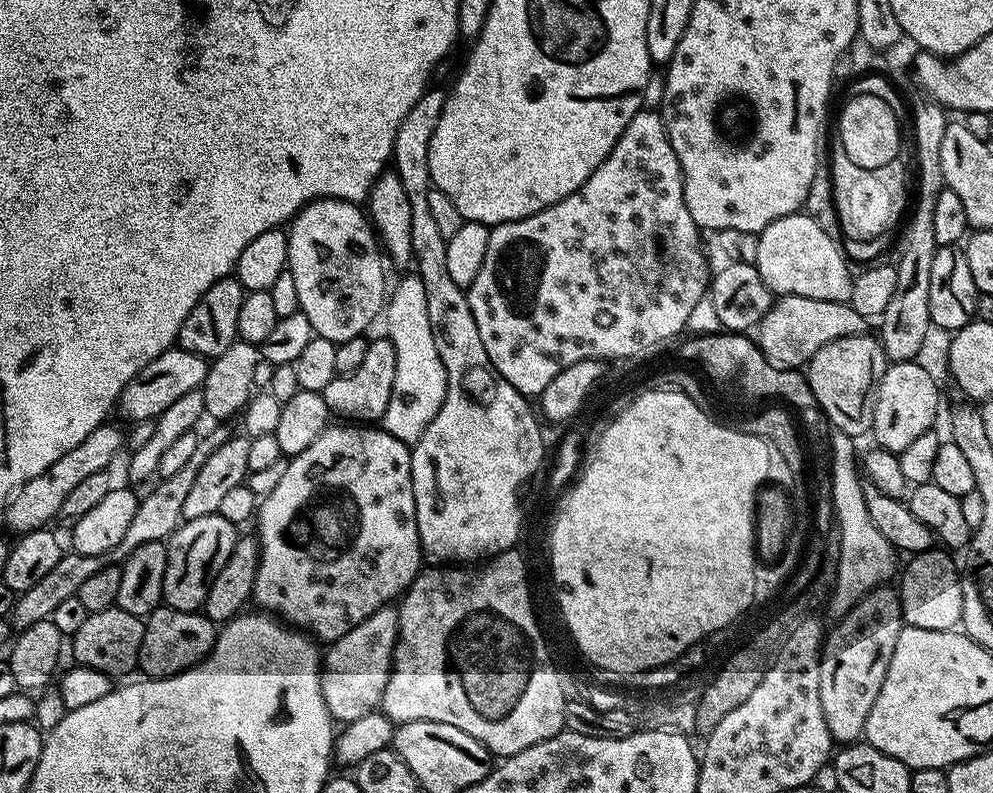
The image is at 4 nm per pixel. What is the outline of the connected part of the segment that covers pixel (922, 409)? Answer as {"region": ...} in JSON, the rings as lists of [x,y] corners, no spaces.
{"region":[[[901,360],[887,365],[878,386],[874,402],[871,439],[879,447],[899,454],[922,434],[933,431],[936,411],[940,408],[940,388],[936,380],[920,365],[920,362]]]}

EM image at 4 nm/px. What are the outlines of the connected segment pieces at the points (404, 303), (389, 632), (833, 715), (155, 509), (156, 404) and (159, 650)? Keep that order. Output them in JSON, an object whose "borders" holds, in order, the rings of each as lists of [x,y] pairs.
{"borders":[[[[404,274],[400,281],[396,284],[396,289],[391,289],[390,295],[386,300],[386,316],[388,312],[388,332],[387,339],[392,341],[394,346],[394,354],[398,358],[398,370],[394,370],[394,390],[390,390],[390,406],[386,406],[386,414],[382,421],[384,431],[391,434],[394,438],[398,438],[406,445],[414,446],[422,438],[422,434],[426,430],[426,426],[430,426],[430,422],[438,414],[438,410],[442,406],[442,402],[446,398],[446,390],[448,389],[448,375],[442,366],[442,358],[438,358],[438,349],[434,346],[434,334],[430,334],[430,313],[426,310],[426,286],[422,286],[419,276],[415,274]]],[[[385,606],[370,614],[350,634],[331,641],[322,656],[320,685],[326,710],[333,721],[341,725],[354,722],[366,714],[377,711],[384,696],[386,682],[392,673],[392,655],[396,649],[398,612],[395,607]]],[[[892,586],[875,588],[833,624],[836,625],[833,626],[832,632],[830,628],[827,633],[820,654],[818,694],[822,698],[822,714],[826,718],[826,726],[833,741],[837,745],[847,746],[857,743],[864,735],[866,718],[870,718],[870,710],[878,699],[878,690],[882,690],[882,682],[886,682],[886,670],[890,670],[890,658],[894,658],[894,646],[898,642],[898,634],[906,626],[904,611],[900,608],[899,591]]],[[[218,424],[214,427],[216,428],[212,429],[208,434],[205,435],[203,433],[199,437],[193,455],[189,457],[189,461],[185,463],[179,472],[162,478],[159,481],[160,484],[154,490],[139,499],[138,510],[135,511],[133,521],[130,522],[125,537],[112,550],[100,556],[104,568],[121,565],[138,546],[145,545],[147,542],[165,541],[178,529],[183,519],[183,503],[186,502],[186,497],[190,494],[191,487],[194,486],[194,479],[198,476],[198,472],[205,465],[206,459],[210,458],[214,450],[224,445],[228,439],[231,439],[232,432],[227,429],[227,425]]],[[[173,346],[166,349],[124,387],[118,401],[118,412],[121,412],[128,422],[156,420],[182,395],[189,394],[196,389],[203,389],[208,366],[209,361],[205,357],[187,352],[184,348]]],[[[167,606],[155,608],[151,616],[144,620],[139,671],[144,671],[141,673],[148,678],[177,676],[208,657],[209,652],[216,647],[217,635],[217,625],[199,611],[183,612]]]]}

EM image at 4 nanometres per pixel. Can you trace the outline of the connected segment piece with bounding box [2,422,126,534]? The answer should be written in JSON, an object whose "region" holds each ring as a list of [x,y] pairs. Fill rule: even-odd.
{"region":[[[112,423],[98,425],[85,440],[74,446],[74,450],[62,454],[62,458],[58,458],[54,466],[16,489],[12,499],[8,501],[8,507],[2,512],[4,524],[10,531],[23,534],[51,525],[51,520],[63,510],[64,503],[75,494],[76,488],[82,487],[91,476],[98,475],[119,454],[120,448],[122,452],[126,444],[125,429]]]}

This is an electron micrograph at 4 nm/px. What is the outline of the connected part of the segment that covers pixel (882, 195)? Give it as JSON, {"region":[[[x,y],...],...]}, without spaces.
{"region":[[[837,144],[831,145],[830,154],[832,200],[836,203],[836,216],[840,219],[841,230],[848,236],[861,236],[864,240],[872,240],[875,236],[882,235],[887,228],[894,227],[896,223],[899,225],[905,215],[904,203],[908,200],[908,184],[904,181],[903,163],[897,159],[878,166],[864,166],[862,172],[846,160],[842,148]]]}

